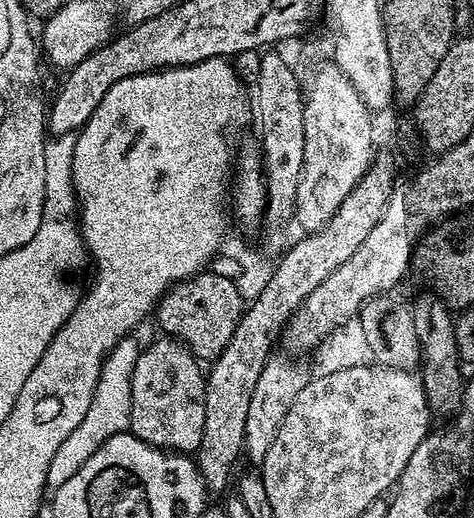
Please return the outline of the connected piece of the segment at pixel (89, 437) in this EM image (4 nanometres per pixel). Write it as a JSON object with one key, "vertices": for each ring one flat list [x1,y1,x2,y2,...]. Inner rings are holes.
{"vertices":[[130,336,119,338,117,344,110,349,106,361,102,363,94,398,88,404,84,420,72,432,72,436,68,436,64,444,60,444,56,466,57,469,62,469,61,480,69,480,71,476,76,476,76,472,84,468,84,460,88,460,88,456,92,456,92,452,96,452,96,448,100,448,104,440,129,431,132,412,132,368,136,368,136,360,140,353,140,346,132,339]]}

